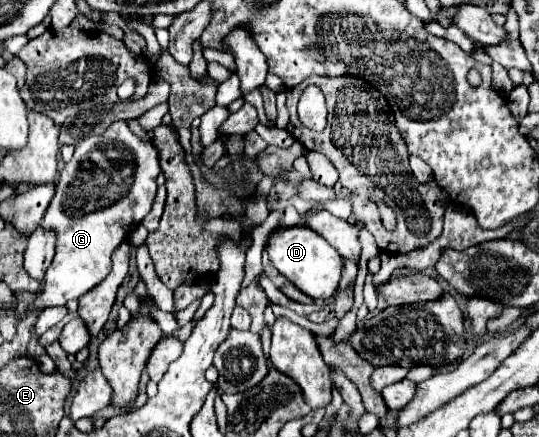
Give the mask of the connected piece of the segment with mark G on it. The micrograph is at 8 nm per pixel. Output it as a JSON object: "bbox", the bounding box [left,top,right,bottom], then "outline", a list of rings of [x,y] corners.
{"bbox":[30,121,158,309],"outline":[[[116,121],[106,133],[90,135],[76,145],[76,153],[72,161],[64,165],[56,195],[42,219],[44,227],[58,231],[58,243],[50,271],[46,271],[44,291],[30,309],[66,305],[70,299],[78,299],[90,291],[90,287],[98,285],[110,273],[112,251],[152,207],[158,175],[156,147],[136,137],[126,121]]]}

